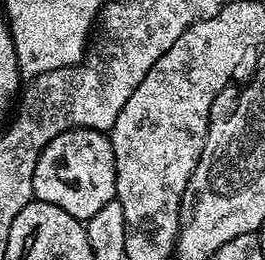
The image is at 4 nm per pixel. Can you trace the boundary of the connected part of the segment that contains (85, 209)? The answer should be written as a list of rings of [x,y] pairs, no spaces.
[[[72,128],[59,134],[39,154],[33,175],[33,195],[82,222],[91,219],[117,195],[113,141],[104,132]]]

